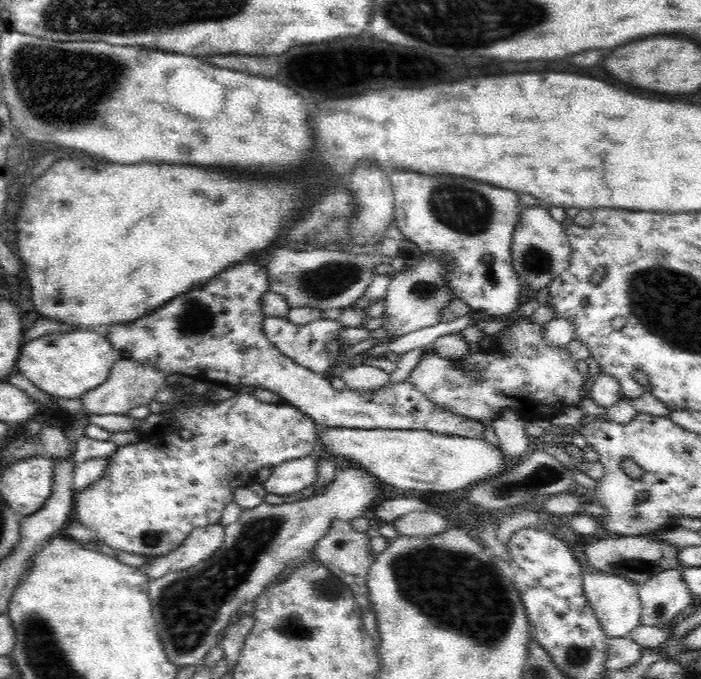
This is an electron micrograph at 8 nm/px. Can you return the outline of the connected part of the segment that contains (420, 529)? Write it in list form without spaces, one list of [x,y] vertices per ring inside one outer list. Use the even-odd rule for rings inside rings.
[[[434,511],[408,512],[391,524],[402,536],[429,537],[448,528],[448,520]]]

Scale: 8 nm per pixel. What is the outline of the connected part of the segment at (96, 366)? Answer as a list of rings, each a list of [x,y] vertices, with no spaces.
[[[76,329],[74,332],[44,334],[21,346],[17,363],[21,374],[27,376],[40,390],[54,398],[81,398],[83,394],[100,386],[110,374],[114,363],[122,355],[106,336],[98,332]]]

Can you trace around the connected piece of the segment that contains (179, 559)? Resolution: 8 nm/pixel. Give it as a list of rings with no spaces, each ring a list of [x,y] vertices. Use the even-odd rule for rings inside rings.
[[[220,524],[194,528],[185,541],[172,552],[156,556],[140,567],[150,580],[171,572],[186,570],[208,560],[224,544],[225,528]]]

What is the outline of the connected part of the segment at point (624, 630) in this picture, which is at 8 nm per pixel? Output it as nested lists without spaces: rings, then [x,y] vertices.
[[[586,566],[585,569],[583,574],[584,597],[593,608],[602,628],[605,629],[605,633],[608,637],[626,637],[640,624],[643,608],[640,601],[640,591],[638,591],[639,586],[623,576],[591,570]]]

